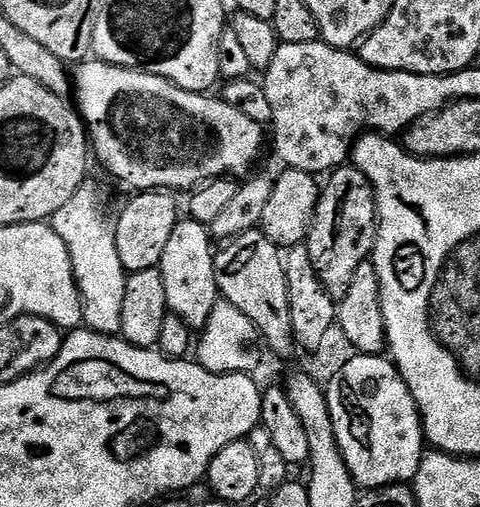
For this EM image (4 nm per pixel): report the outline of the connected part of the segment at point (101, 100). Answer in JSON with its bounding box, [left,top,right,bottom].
[74,60,265,192]

